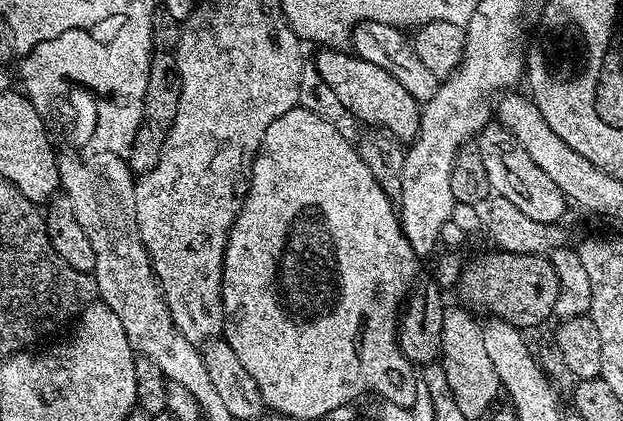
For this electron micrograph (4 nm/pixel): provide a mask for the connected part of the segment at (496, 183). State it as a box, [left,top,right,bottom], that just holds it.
[474,121,568,222]

